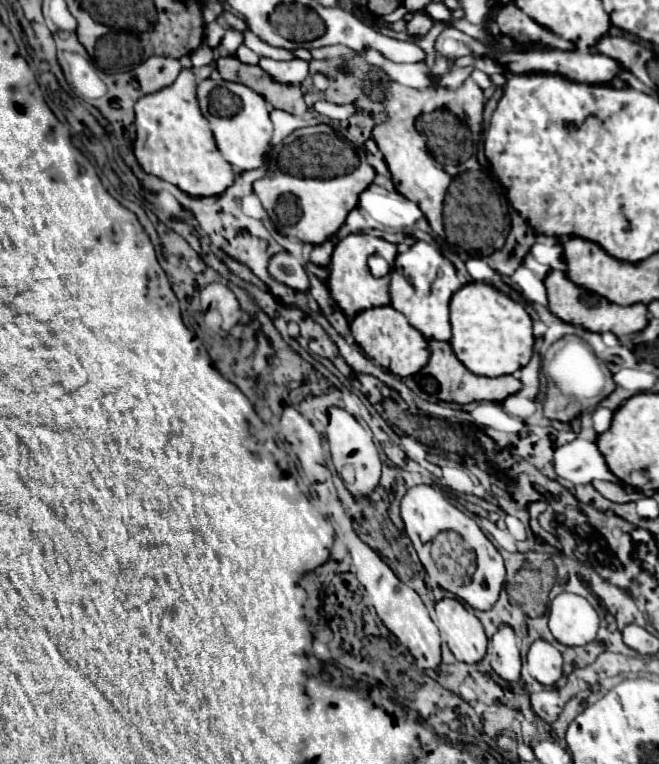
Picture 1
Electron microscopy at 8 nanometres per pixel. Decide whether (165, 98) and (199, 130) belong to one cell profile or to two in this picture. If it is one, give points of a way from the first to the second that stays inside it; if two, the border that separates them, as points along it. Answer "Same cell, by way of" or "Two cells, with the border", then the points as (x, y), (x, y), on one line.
Same cell, by way of (187, 117)

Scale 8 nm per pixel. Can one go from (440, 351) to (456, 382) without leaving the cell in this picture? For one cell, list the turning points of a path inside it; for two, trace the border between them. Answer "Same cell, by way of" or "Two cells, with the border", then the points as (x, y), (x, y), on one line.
Same cell, by way of (451, 364)

